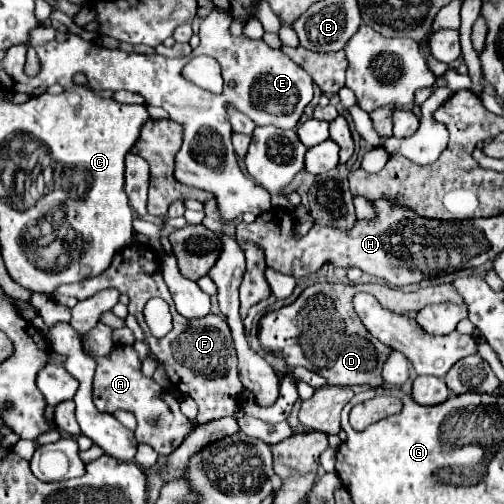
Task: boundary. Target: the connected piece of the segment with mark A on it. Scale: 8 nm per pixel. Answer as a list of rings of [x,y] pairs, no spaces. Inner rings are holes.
[[[115,346],[111,356],[107,358],[95,358],[97,370],[93,380],[93,400],[99,410],[129,410],[137,418],[137,430],[135,438],[141,444],[153,446],[153,450],[161,456],[171,454],[181,442],[189,436],[193,430],[193,424],[181,414],[179,402],[159,384],[153,382],[153,378],[147,378],[141,374],[141,362],[137,358],[137,352],[133,346]],[[151,418],[159,418],[159,430],[151,426]]]

